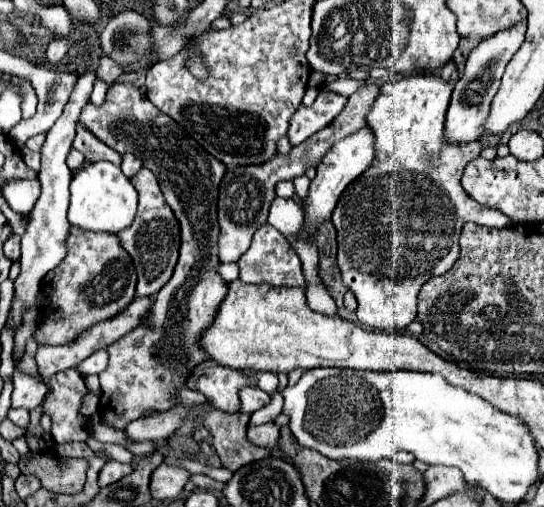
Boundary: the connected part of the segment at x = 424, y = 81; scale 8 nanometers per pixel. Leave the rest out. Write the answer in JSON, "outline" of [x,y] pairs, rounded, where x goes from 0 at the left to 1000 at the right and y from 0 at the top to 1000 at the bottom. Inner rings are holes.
{"outline":[[[748,150],[730,162],[708,162],[675,225],[675,249],[689,268],[689,316],[682,331],[653,355],[653,363],[638,367],[638,379],[631,379],[612,418],[612,446],[623,477],[619,521],[627,533],[627,556],[653,580],[656,631],[675,647],[733,655],[763,631],[767,580],[774,564],[789,548],[818,540],[844,509],[844,465],[851,442],[873,438],[917,454],[939,446],[939,434],[925,418],[877,402],[847,371],[855,327],[881,308],[888,288],[881,276],[866,284],[829,284],[814,268],[829,181],[833,174],[803,150]]]}

